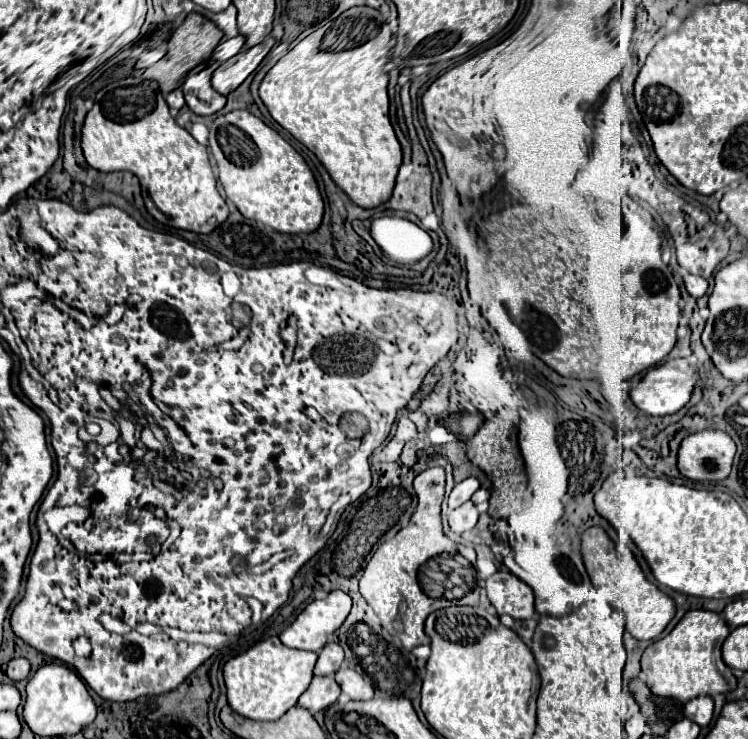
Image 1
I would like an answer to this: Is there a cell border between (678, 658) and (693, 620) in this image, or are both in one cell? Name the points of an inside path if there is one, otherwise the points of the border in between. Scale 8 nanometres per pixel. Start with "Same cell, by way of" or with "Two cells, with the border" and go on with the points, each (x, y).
Same cell, by way of (671, 651), (677, 630)

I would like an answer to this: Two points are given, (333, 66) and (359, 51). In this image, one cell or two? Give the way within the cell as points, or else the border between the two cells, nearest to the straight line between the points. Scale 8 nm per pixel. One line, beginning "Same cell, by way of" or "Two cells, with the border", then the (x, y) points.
Same cell, by way of (348, 64)

